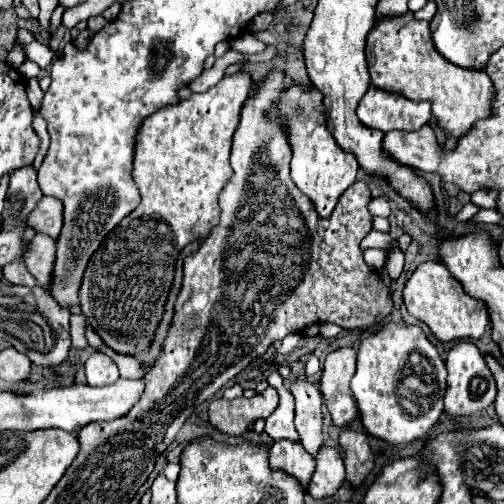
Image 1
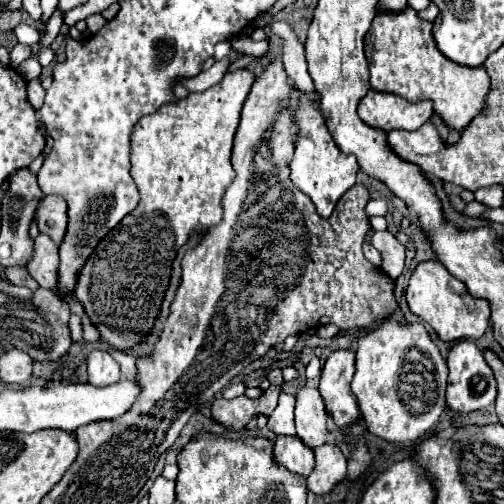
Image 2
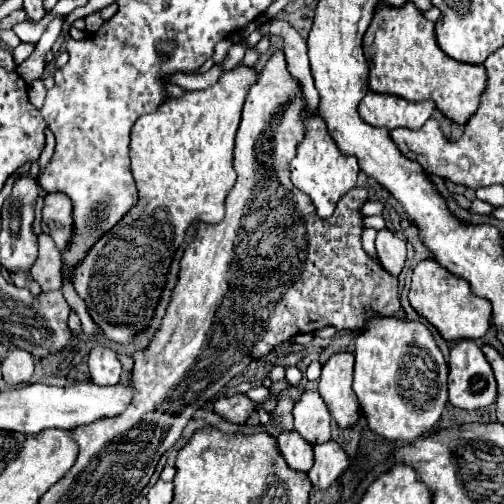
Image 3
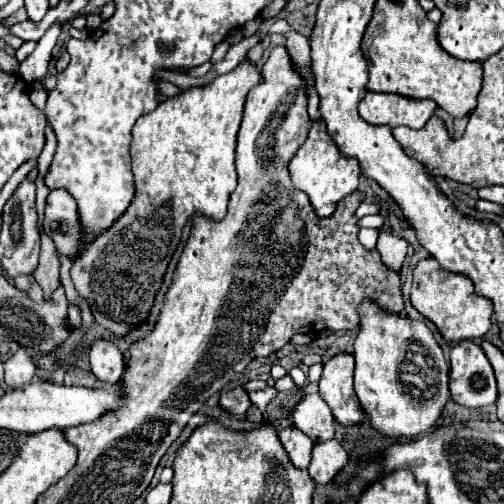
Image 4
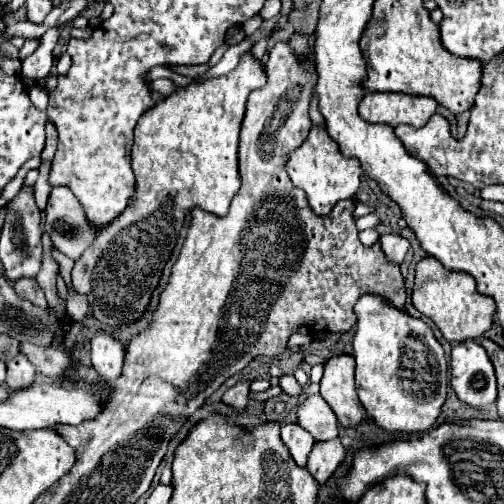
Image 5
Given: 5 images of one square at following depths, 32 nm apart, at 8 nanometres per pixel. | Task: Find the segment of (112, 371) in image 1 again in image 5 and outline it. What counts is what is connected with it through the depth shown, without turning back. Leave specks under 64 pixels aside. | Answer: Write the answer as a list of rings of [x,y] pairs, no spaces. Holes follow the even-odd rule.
[[[98,332],[92,338],[92,368],[98,372],[98,376],[106,382],[114,382],[120,372],[122,372],[122,364],[124,364],[124,350],[122,346],[112,340],[108,334]]]

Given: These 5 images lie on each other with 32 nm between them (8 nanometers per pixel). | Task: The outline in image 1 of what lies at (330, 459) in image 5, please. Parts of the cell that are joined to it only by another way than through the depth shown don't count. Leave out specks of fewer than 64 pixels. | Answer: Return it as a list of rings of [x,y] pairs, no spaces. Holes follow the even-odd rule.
[[[320,448],[316,458],[316,472],[312,476],[308,494],[316,500],[334,496],[344,482],[344,462],[336,448]]]

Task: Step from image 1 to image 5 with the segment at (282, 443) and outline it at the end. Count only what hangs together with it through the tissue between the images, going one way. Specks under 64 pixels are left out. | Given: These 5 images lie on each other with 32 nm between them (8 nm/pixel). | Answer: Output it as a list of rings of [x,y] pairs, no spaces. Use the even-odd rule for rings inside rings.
[[[286,424],[286,426],[282,426],[280,438],[286,444],[288,452],[292,454],[292,458],[296,460],[296,464],[306,466],[308,452],[312,450],[314,438],[304,428],[300,428],[298,424]]]

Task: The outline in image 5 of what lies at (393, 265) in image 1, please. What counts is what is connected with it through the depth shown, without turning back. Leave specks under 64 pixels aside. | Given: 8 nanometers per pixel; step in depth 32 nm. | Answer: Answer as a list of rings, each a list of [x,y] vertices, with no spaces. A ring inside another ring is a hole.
[[[382,234],[378,242],[380,242],[380,248],[382,248],[386,260],[400,266],[410,248],[410,242],[398,234]]]

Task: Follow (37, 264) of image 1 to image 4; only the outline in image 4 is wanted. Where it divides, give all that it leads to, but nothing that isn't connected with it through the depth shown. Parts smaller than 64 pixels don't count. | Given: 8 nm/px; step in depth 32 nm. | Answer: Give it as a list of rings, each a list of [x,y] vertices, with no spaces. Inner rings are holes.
[[[42,232],[40,236],[40,260],[36,266],[36,272],[32,274],[34,280],[40,284],[46,296],[54,292],[54,282],[60,282],[60,254],[56,252],[52,238]]]

